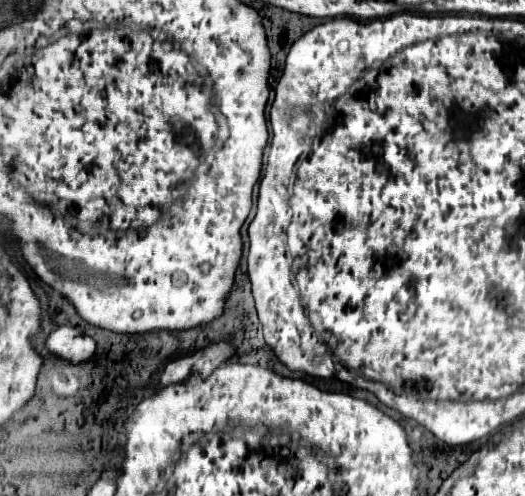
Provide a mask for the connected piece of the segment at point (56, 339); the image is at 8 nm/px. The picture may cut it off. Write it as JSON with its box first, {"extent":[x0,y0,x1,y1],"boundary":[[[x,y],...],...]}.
{"extent":[47,326,97,362],"boundary":[[[61,326],[47,338],[47,348],[69,362],[87,362],[97,354],[97,342],[87,334],[77,334],[71,326]]]}

